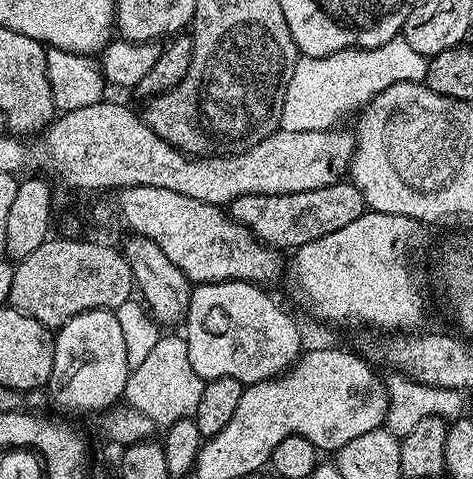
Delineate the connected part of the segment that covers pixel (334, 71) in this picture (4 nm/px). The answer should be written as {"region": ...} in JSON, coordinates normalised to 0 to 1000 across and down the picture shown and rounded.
{"region":[[[852,77],[816,86],[816,94],[765,102],[732,102],[715,111],[698,111],[689,119],[628,121],[622,152],[613,161],[613,177],[605,186],[605,211],[596,219],[592,271],[613,278],[647,278],[649,273],[689,273],[712,263],[710,257],[734,232],[765,228],[799,194],[825,186],[825,177],[844,173],[896,173],[903,161],[907,117],[884,111]]]}

